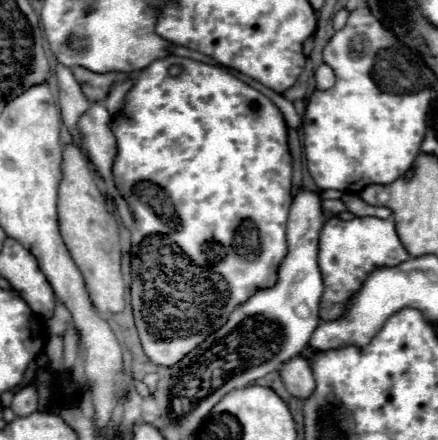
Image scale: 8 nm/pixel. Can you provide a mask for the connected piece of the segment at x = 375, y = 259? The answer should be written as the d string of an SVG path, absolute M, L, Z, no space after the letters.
M374 216L366 218L352 218L352 220L340 220L330 218L326 220L322 232L320 232L320 244L318 244L318 266L324 280L324 296L320 302L320 318L322 320L334 320L338 318L352 294L358 292L364 278L376 268L376 266L396 266L408 260L408 252L404 250L396 230L394 220L380 220Z

